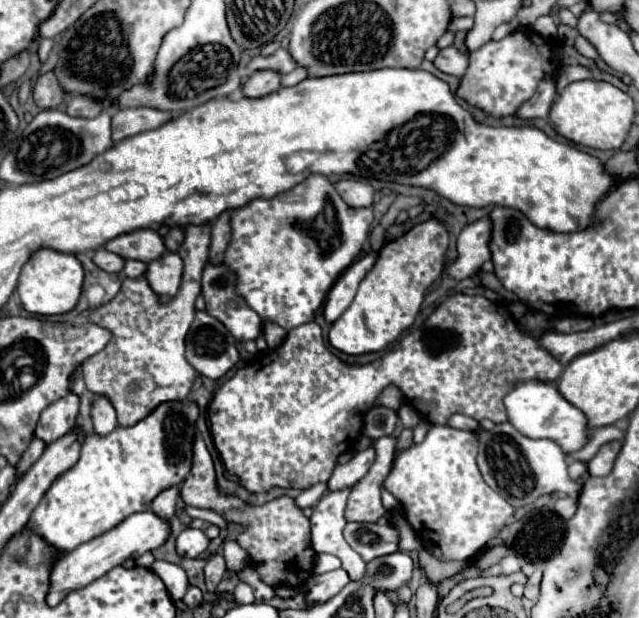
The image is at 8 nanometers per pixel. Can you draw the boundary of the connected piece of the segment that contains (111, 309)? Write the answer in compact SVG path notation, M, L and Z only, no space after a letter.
M211 224L185 226L185 240L179 248L183 258L183 278L177 294L169 302L159 302L145 278L127 278L119 294L89 312L89 322L111 332L109 344L89 356L81 368L85 386L91 392L107 394L117 410L121 426L133 426L159 402L187 398L197 372L185 360L185 336L195 318L195 298L201 294L201 274L207 264Z

